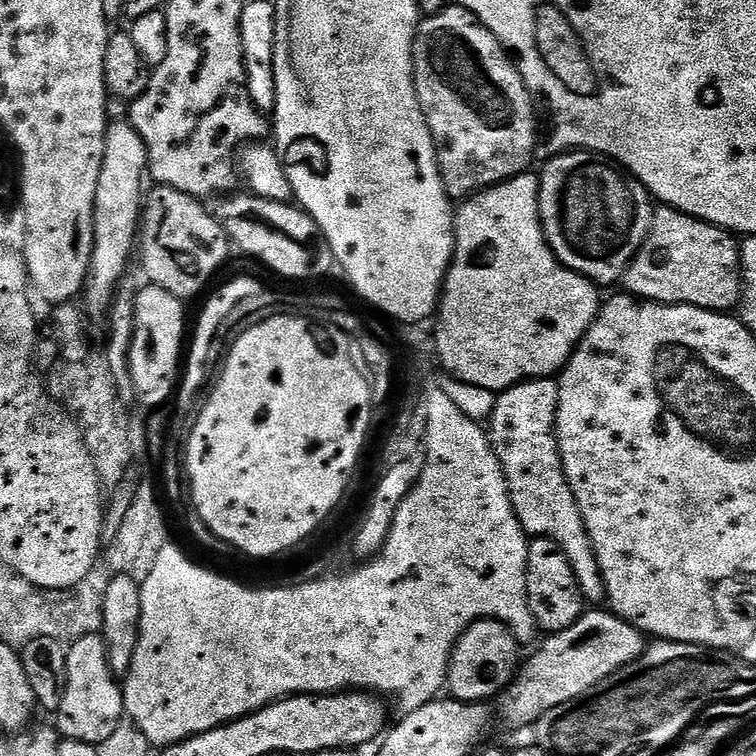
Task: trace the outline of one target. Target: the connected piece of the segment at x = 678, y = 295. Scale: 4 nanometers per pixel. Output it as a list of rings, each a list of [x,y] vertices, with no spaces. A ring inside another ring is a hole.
[[[657,207],[645,240],[628,264],[623,291],[653,304],[689,304],[695,308],[728,310],[739,299],[739,249],[725,229],[716,228],[676,208]]]

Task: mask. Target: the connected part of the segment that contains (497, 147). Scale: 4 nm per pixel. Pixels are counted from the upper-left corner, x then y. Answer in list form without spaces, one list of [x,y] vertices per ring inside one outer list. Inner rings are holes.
[[[445,6],[438,12],[425,15],[414,29],[410,64],[414,69],[416,99],[424,114],[440,179],[449,199],[465,199],[476,191],[504,183],[528,170],[536,148],[536,120],[532,117],[534,97],[505,49],[471,12]]]

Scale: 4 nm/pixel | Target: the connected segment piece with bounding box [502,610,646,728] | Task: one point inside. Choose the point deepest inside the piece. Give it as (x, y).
(577, 659)

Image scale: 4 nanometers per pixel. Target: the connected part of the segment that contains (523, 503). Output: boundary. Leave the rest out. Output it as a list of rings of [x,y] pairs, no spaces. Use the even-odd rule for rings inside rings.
[[[541,378],[515,384],[500,392],[495,397],[490,417],[491,447],[505,474],[512,509],[521,528],[529,537],[549,541],[563,552],[576,575],[580,596],[589,605],[600,606],[606,600],[604,579],[580,507],[564,477],[560,445],[556,443],[557,391],[551,379]]]

